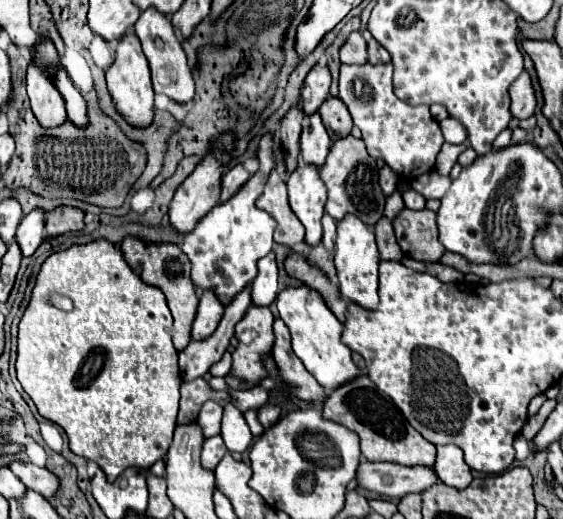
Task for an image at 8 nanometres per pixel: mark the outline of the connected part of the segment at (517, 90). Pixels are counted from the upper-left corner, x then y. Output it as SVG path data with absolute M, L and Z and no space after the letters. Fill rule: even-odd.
M523 71L521 77L515 79L515 83L511 85L511 113L513 117L527 119L529 115L535 113L535 107L537 107L537 97L531 83L531 75Z

